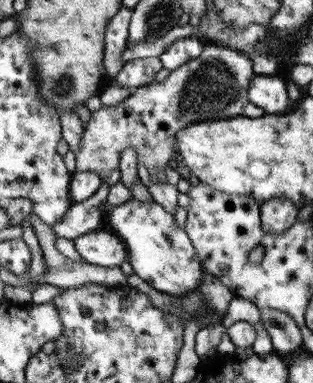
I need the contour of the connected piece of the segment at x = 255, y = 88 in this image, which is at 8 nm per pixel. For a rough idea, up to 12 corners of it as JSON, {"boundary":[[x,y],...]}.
{"boundary":[[255,74],[250,102],[266,114],[291,106],[286,80]]}

